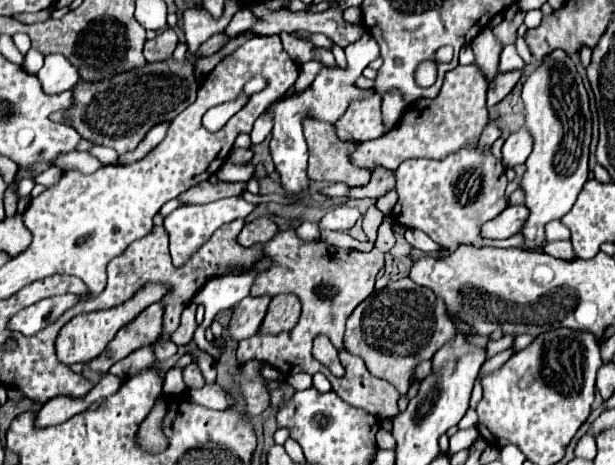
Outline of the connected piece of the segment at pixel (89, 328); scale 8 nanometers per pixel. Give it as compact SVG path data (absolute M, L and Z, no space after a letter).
M145 283L131 299L127 299L125 303L121 303L119 307L111 307L111 309L103 309L103 311L93 311L93 313L85 313L85 315L77 315L73 317L61 331L57 337L57 359L63 365L73 365L73 363L89 363L91 359L95 359L99 353L103 353L103 349L109 345L109 341L115 337L115 333L129 325L143 309L147 309L151 303L161 301L167 295L169 287L161 285L161 283Z

